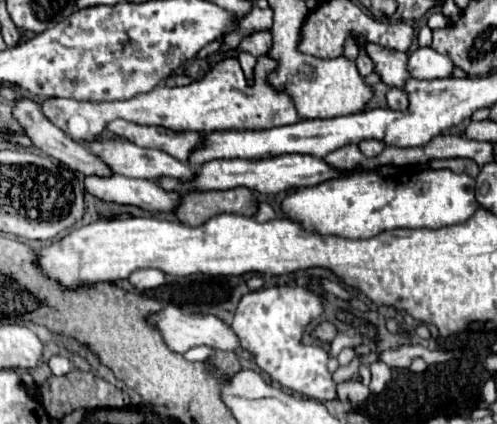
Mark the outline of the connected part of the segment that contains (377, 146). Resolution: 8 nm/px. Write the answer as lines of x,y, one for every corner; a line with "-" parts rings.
361,141
359,149
365,157
377,157
385,149
385,143
383,141

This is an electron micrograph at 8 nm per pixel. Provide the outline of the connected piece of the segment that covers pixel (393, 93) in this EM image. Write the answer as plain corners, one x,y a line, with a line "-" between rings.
397,87
389,89
387,103
389,103
389,109
395,109
395,111
405,111
409,107
409,99
405,97
405,91
397,89

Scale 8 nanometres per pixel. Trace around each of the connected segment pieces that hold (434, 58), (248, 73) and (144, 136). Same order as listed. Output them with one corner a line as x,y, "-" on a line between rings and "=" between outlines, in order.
419,47
409,55
407,71
415,79
445,79
451,75
453,63
449,57
433,51
431,47
=
239,53
239,63
243,67
243,73
247,77
247,83
253,85
253,71
255,71
255,65
257,65
257,57
253,57
251,53
=
123,119
111,121
107,127
111,133
129,139
135,145
141,147
153,147
153,149
161,149
173,157
177,157
179,161
187,163
187,157
191,153
191,149
199,143
199,139
203,137
203,133
193,133
193,131
171,131
165,127
143,127
143,125
135,125

